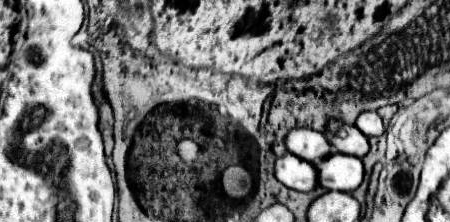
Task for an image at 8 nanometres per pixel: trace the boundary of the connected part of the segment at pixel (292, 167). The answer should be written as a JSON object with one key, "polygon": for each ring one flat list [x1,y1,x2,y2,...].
{"polygon":[[285,152,275,160,275,178,287,188,309,192,315,188,315,168,313,164]]}

